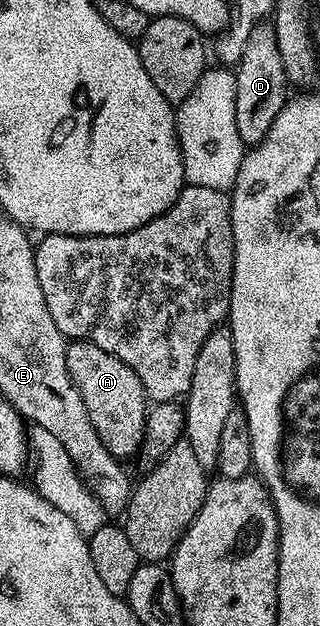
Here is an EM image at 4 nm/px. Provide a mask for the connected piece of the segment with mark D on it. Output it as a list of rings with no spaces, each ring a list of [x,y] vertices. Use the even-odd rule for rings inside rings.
[[[263,20],[258,23],[256,28],[252,28],[252,36],[248,36],[248,44],[244,46],[244,56],[239,60],[233,76],[236,80],[236,132],[240,132],[243,147],[253,148],[268,136],[276,116],[280,116],[280,112],[288,101],[288,93],[286,94],[288,79],[284,60],[280,56],[280,48],[276,44],[276,32],[269,21]]]

